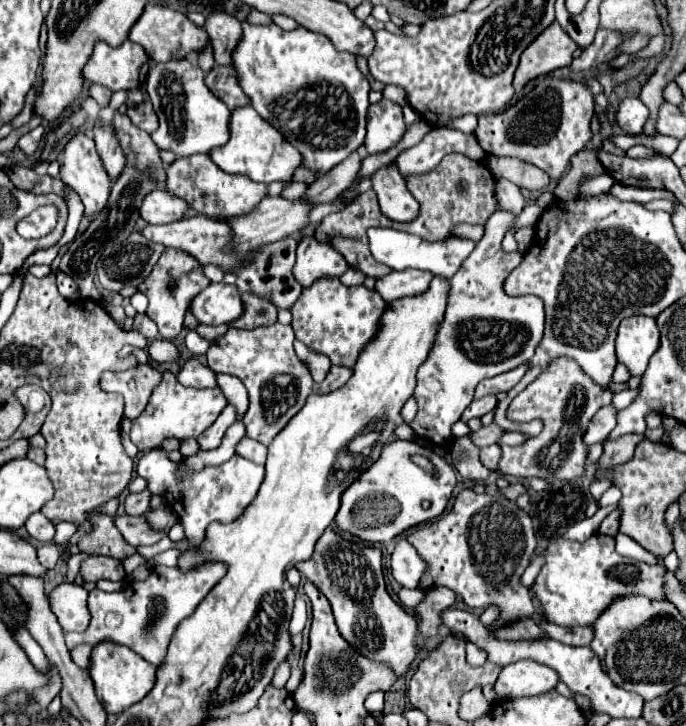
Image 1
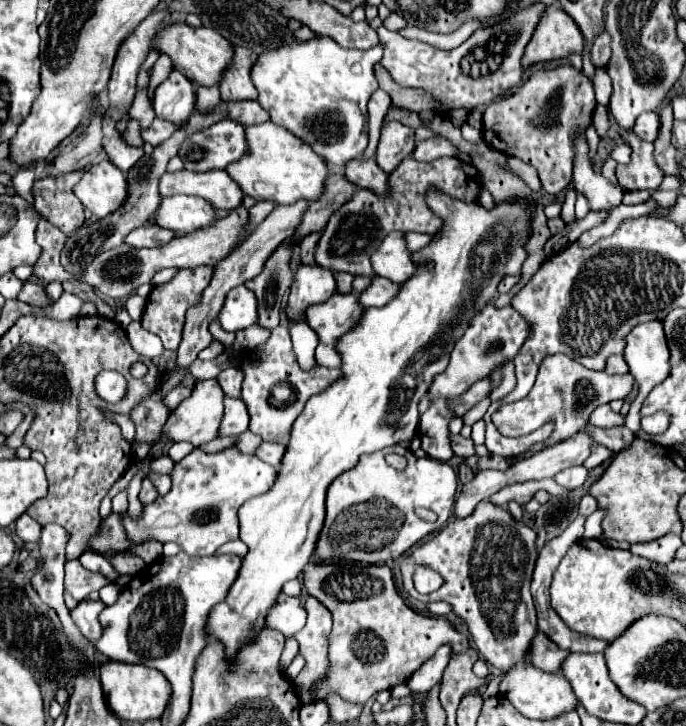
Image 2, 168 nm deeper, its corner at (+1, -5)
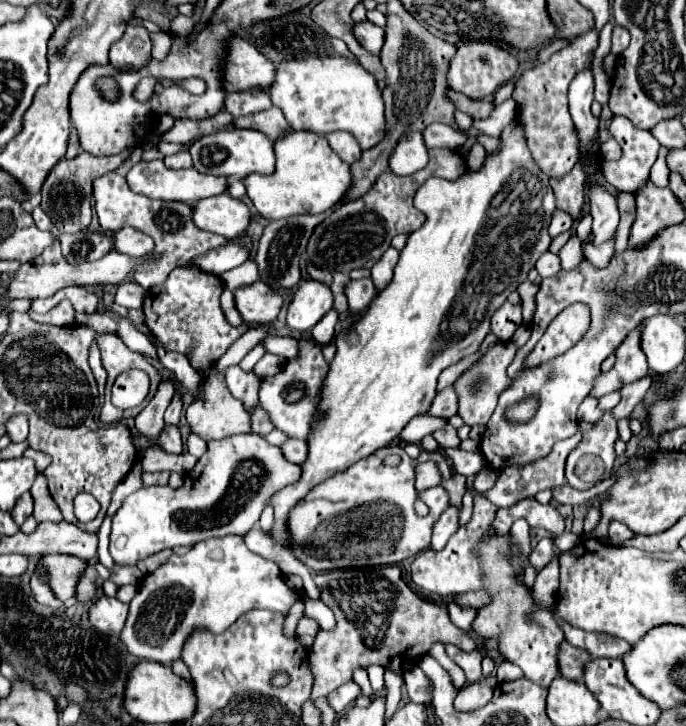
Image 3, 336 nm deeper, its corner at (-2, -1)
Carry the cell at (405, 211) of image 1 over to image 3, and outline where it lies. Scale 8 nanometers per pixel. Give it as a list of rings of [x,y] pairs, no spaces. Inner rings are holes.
[[[331,132],[327,134],[329,146],[333,148],[333,152],[347,164],[353,164],[359,160],[361,156],[361,146],[357,144],[357,140],[349,134],[349,132]]]

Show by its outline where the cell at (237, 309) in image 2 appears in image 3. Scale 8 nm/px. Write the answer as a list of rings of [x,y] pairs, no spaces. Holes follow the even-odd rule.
[[[259,280],[257,284],[239,288],[235,292],[235,304],[247,324],[267,324],[279,316],[283,298],[277,290]]]

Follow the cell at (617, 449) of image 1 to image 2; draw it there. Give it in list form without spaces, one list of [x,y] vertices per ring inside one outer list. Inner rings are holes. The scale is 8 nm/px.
[[[592,424],[586,426],[586,430],[590,430],[592,438],[598,440],[598,444],[606,446],[608,450],[612,450],[614,454],[626,450],[632,442],[634,442],[634,432],[630,432],[626,426],[620,428],[612,428],[612,430],[604,430],[604,428],[594,428]]]

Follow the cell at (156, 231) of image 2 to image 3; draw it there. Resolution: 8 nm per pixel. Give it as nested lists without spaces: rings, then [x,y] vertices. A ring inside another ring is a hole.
[[[121,228],[119,232],[115,232],[113,238],[115,250],[127,256],[143,256],[153,250],[153,240],[147,234],[137,232],[135,228]]]

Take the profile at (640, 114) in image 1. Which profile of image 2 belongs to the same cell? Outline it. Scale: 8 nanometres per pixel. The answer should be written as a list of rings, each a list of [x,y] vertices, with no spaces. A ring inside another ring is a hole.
[[[644,112],[642,116],[638,116],[632,132],[642,138],[642,140],[648,140],[648,142],[654,142],[656,140],[656,134],[658,134],[658,114],[656,112]]]

